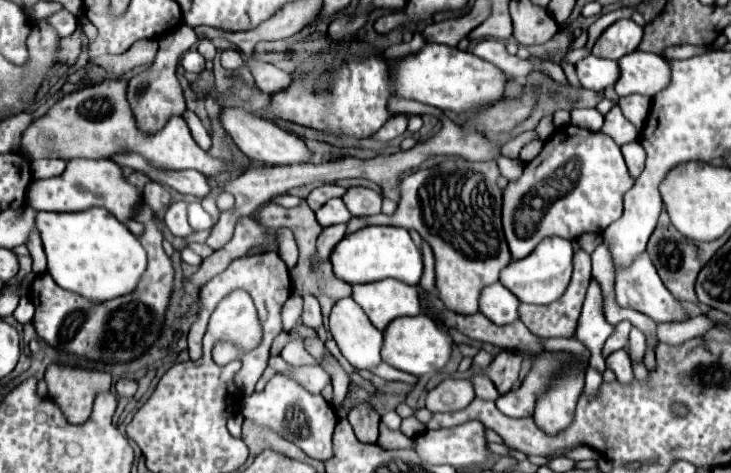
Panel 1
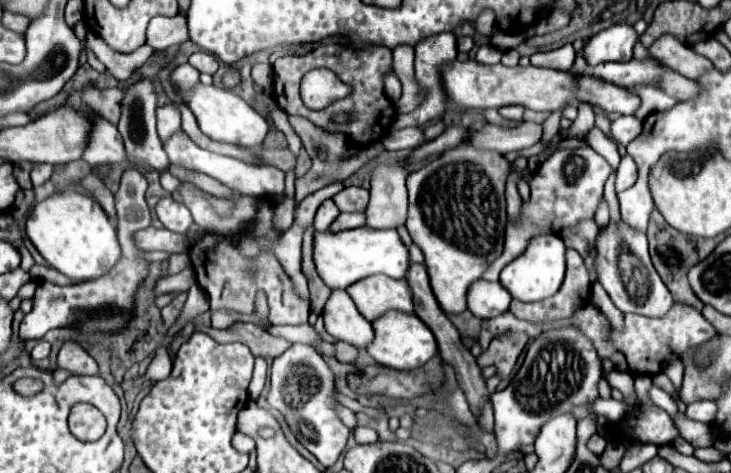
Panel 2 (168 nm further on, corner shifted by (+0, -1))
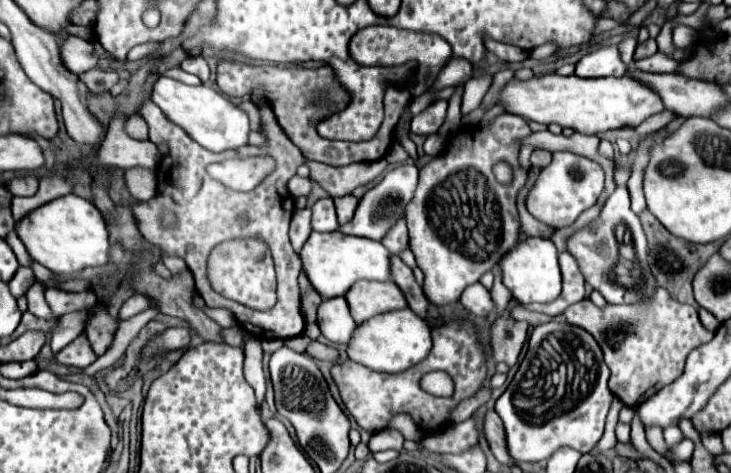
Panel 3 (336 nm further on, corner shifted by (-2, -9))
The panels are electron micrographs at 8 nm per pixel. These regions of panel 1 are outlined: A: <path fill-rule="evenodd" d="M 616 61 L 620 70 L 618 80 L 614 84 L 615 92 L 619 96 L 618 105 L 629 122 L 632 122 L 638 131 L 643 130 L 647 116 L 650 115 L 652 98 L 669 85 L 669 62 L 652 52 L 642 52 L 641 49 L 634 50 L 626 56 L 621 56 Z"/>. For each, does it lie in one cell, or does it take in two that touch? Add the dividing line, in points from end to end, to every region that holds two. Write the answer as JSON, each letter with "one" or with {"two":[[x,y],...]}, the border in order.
{"A":{"two":[[619,97],[639,93],[651,99]]}}

